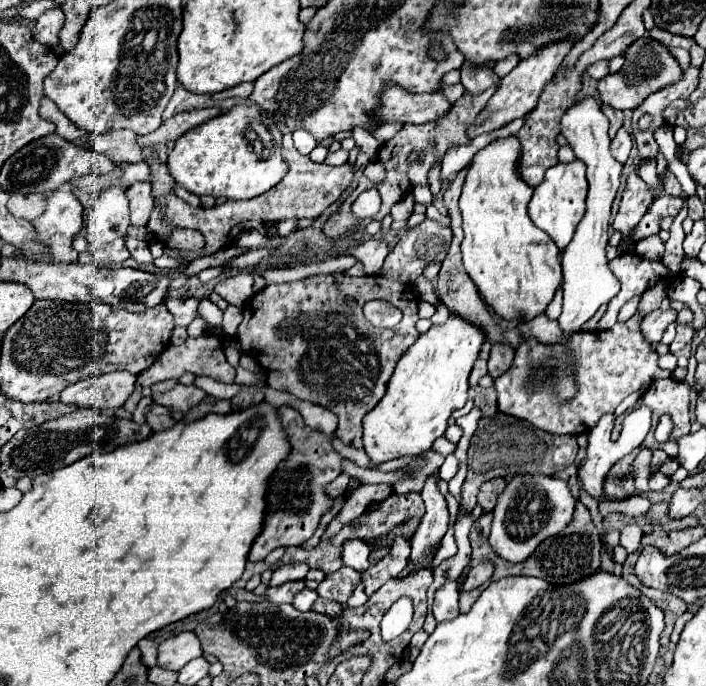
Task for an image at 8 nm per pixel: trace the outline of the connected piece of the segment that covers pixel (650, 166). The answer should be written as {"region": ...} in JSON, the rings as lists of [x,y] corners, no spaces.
{"region":[[[643,158],[639,168],[637,168],[639,176],[653,188],[657,188],[659,192],[659,180],[657,180],[657,170],[655,170],[655,158]]]}

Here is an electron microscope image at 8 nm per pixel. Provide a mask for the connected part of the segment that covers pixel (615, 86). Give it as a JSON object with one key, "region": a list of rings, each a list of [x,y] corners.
{"region":[[[643,36],[627,48],[623,70],[619,74],[609,74],[603,80],[599,80],[597,90],[599,90],[599,98],[603,104],[607,104],[615,110],[627,110],[627,108],[633,110],[649,94],[653,94],[653,92],[669,86],[669,84],[675,84],[679,78],[681,78],[681,66],[669,54],[669,50],[663,44],[659,44],[657,40]]]}

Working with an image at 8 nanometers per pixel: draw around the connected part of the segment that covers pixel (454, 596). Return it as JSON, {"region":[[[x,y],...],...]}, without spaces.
{"region":[[[447,580],[435,592],[435,600],[433,600],[433,616],[435,616],[435,620],[445,622],[445,620],[457,618],[459,616],[457,600],[459,600],[459,584],[453,582],[453,580]]]}

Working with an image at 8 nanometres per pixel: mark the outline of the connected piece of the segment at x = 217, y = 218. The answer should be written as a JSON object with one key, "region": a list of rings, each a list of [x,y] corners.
{"region":[[[291,134],[283,136],[283,158],[289,164],[289,172],[285,174],[285,178],[271,188],[269,192],[255,196],[251,200],[227,200],[221,206],[213,206],[213,208],[193,208],[187,202],[183,202],[181,198],[177,198],[175,194],[167,194],[162,198],[155,200],[152,214],[148,220],[147,227],[158,241],[168,247],[168,235],[164,235],[169,229],[162,229],[162,206],[163,214],[165,214],[165,224],[169,222],[169,226],[175,228],[189,228],[189,230],[199,230],[203,232],[205,238],[204,253],[202,256],[215,254],[217,250],[229,246],[237,234],[257,228],[261,224],[269,224],[269,222],[283,222],[287,218],[313,218],[319,216],[327,206],[331,206],[333,202],[339,200],[339,196],[343,194],[343,190],[351,184],[353,180],[353,168],[349,164],[343,166],[327,166],[323,164],[315,164],[309,160],[309,156],[303,156],[295,150],[293,146],[293,138]]]}

